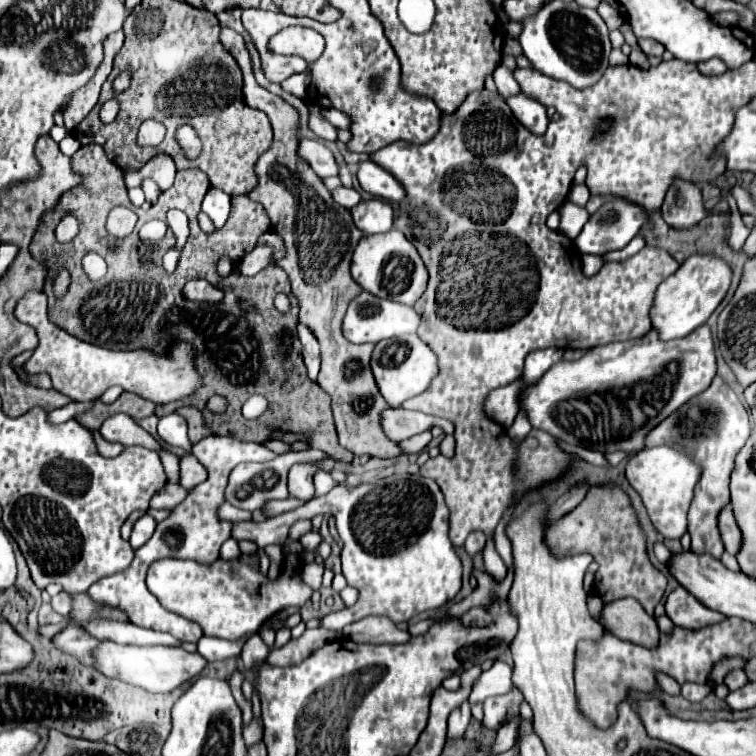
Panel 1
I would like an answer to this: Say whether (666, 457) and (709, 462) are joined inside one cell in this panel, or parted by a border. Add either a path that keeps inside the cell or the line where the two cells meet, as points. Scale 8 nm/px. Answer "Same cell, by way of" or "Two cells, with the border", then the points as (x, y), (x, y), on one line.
Two cells, with the border (652, 448), (669, 443), (674, 448), (684, 449), (689, 454), (689, 457), (701, 468), (701, 476), (695, 485), (694, 497), (688, 512), (688, 531)

